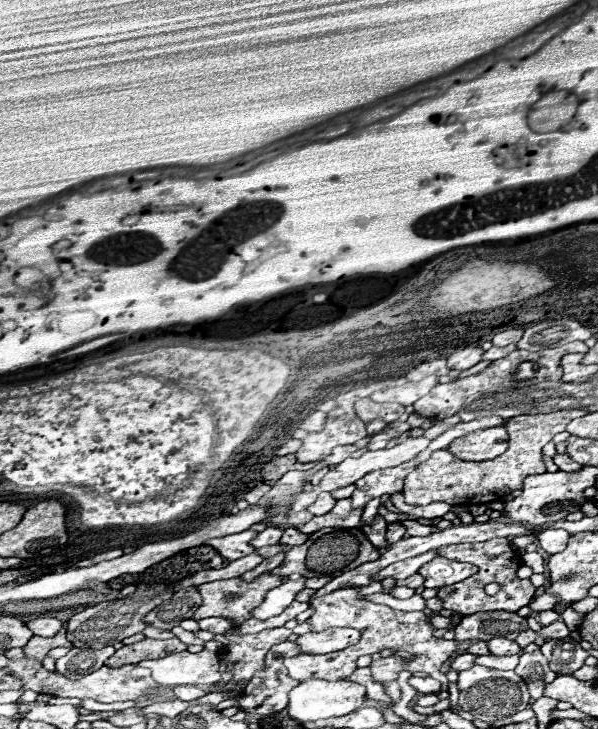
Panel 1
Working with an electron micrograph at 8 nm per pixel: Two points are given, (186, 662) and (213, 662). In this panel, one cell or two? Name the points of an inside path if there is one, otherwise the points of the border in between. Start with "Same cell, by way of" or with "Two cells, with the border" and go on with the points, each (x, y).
Same cell, by way of (200, 663)

